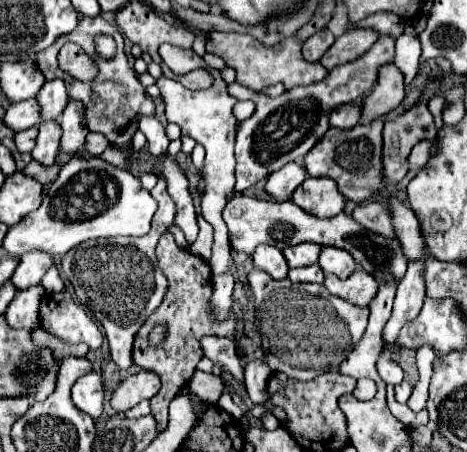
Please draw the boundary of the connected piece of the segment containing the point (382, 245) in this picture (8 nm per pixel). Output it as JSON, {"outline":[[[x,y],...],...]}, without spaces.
{"outline":[[[235,195],[231,203],[223,209],[223,219],[229,227],[229,241],[235,251],[243,251],[251,255],[257,245],[267,243],[273,247],[279,247],[281,251],[285,247],[311,241],[319,245],[333,245],[339,249],[345,249],[353,255],[357,265],[369,275],[375,275],[377,281],[401,281],[407,269],[407,257],[403,257],[403,249],[395,237],[379,237],[377,233],[371,233],[369,229],[363,229],[351,215],[339,213],[331,219],[319,219],[311,213],[305,213],[301,207],[297,207],[293,201],[263,201],[247,195]]]}

